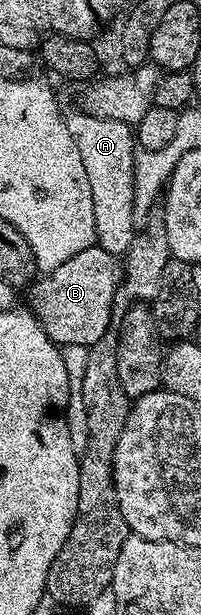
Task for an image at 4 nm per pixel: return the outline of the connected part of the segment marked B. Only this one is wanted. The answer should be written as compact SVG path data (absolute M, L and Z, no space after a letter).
M97 244L76 252L72 260L64 260L60 268L43 273L29 287L29 309L37 316L38 323L48 332L52 341L59 347L90 347L108 332L112 316L112 304L124 273L119 255L104 252Z

